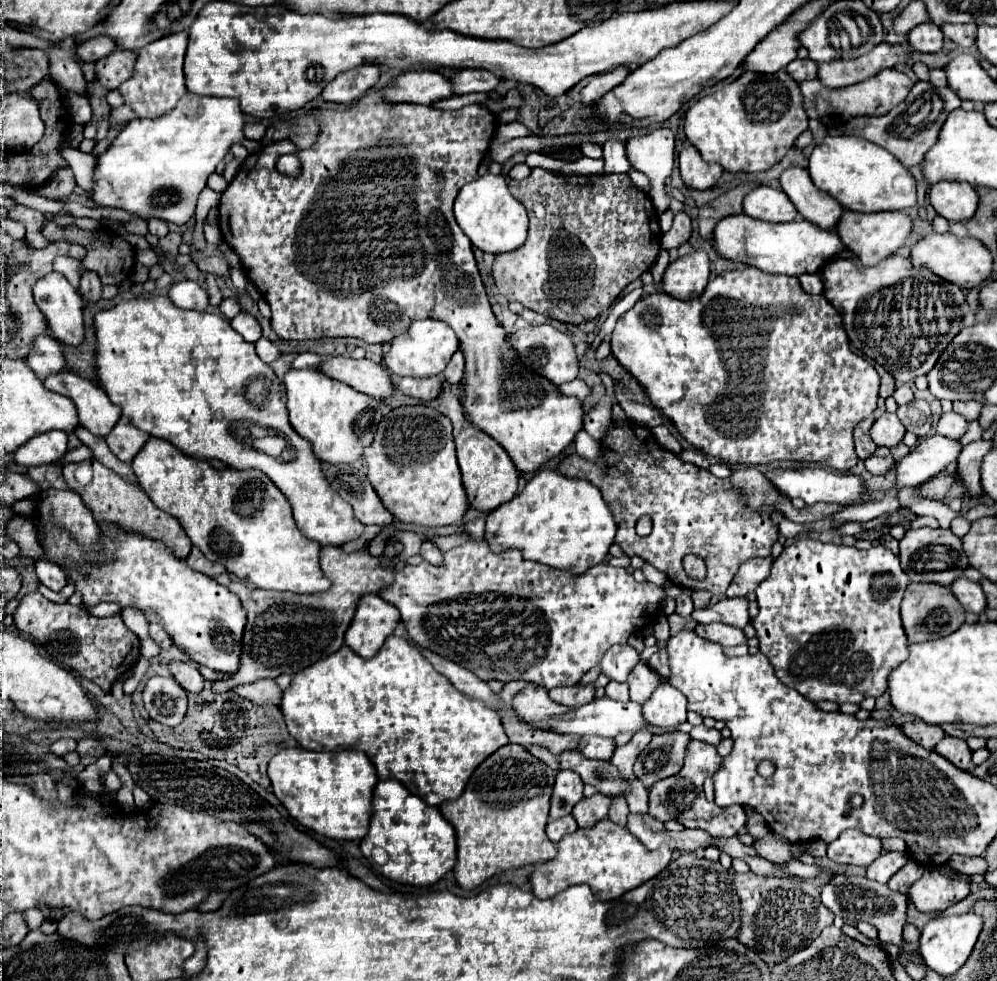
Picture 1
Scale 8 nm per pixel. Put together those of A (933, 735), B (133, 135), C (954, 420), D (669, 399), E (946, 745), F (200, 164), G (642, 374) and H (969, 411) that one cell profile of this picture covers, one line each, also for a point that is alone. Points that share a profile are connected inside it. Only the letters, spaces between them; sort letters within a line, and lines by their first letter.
A
B F
C
D G
E
H

